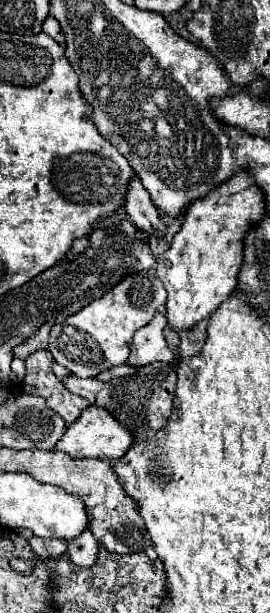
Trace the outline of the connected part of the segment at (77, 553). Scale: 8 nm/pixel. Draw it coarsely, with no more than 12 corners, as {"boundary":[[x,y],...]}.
{"boundary":[[83,532],[67,548],[67,558],[81,568],[97,562],[99,542]]}

